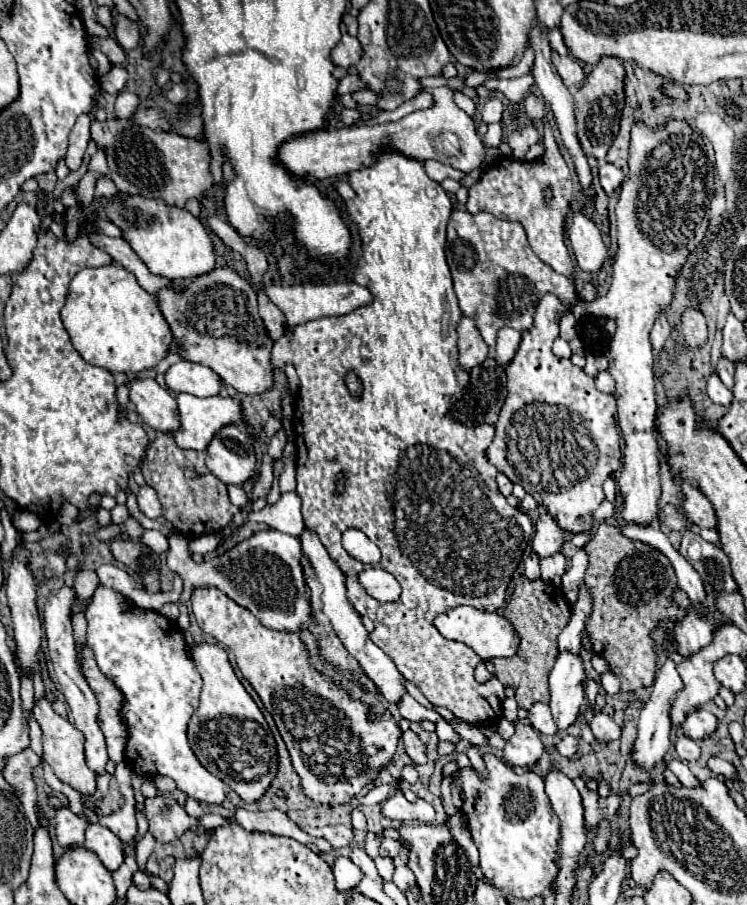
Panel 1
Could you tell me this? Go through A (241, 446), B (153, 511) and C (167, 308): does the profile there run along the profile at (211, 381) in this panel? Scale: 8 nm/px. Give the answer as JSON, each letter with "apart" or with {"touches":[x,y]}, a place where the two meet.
{"A":"apart","B":"apart","C":{"touches":[206,366]}}

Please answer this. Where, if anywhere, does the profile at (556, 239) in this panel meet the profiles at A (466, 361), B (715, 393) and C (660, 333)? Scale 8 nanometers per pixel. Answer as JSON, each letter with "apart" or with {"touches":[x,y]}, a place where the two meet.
{"A":"apart","B":"apart","C":"apart"}

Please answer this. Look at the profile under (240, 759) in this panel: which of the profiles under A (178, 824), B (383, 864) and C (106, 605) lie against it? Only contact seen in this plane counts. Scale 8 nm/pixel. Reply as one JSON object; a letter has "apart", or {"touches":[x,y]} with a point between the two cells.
{"A":"apart","B":"apart","C":{"touches":[188,723]}}

